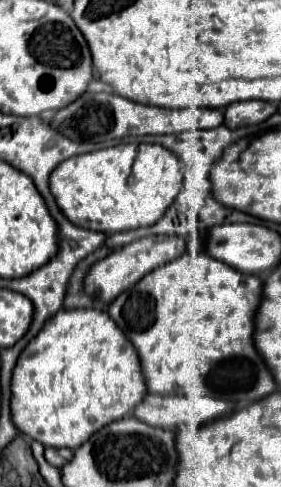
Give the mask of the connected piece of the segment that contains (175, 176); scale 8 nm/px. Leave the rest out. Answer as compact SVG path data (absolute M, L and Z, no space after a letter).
M119 143L71 157L51 173L51 193L61 213L77 227L117 233L157 223L183 187L183 163L156 143Z

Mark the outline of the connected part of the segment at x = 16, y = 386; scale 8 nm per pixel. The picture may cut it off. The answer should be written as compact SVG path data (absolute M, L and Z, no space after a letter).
M71 309L57 311L35 339L21 351L11 375L11 421L21 435L43 443L45 447L77 449L91 433L111 421L129 415L145 397L147 387L139 367L137 351L129 339L115 327L115 321L103 309Z

